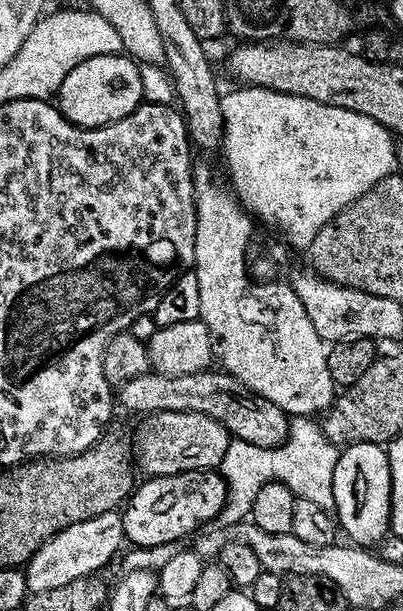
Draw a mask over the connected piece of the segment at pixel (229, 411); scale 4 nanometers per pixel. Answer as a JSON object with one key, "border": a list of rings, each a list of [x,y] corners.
{"border":[[[153,370],[148,376],[133,378],[133,382],[118,389],[117,404],[127,412],[136,412],[139,418],[158,416],[160,412],[192,412],[208,416],[224,424],[234,439],[262,448],[280,448],[291,435],[291,420],[286,413],[263,397],[255,396],[222,370],[198,372],[185,378],[161,376]]]}

